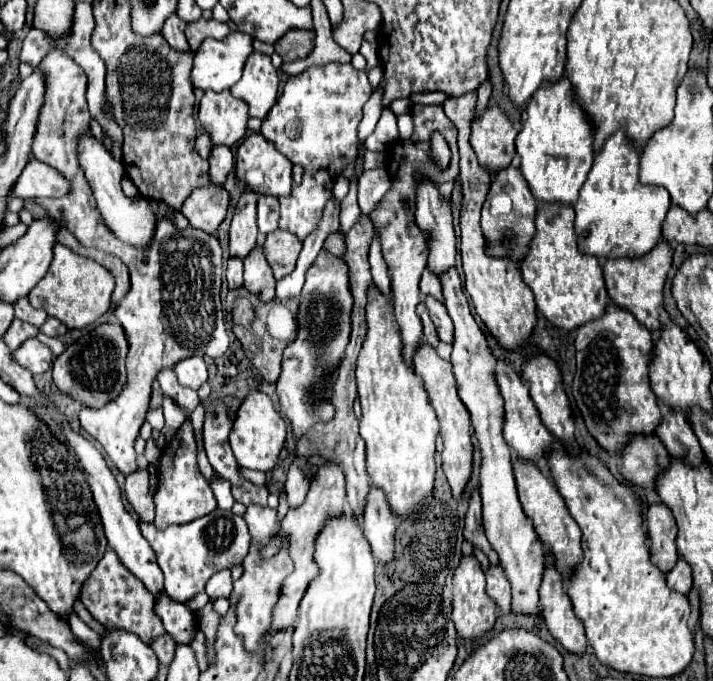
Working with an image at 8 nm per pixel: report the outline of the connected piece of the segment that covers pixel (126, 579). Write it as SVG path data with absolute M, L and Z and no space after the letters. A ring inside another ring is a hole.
M113 551L103 555L103 559L99 561L99 567L95 567L95 571L91 573L91 579L87 579L81 591L81 601L89 609L89 613L107 629L123 629L123 631L135 633L147 645L153 639L157 639L157 635L165 635L165 627L161 625L161 619L153 611L155 607L153 595L149 595L149 591L135 575L125 571L125 567L119 563Z

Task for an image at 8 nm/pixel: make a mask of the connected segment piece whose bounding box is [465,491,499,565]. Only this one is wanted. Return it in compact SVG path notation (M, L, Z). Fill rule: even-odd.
M475 491L471 495L471 505L469 505L469 511L467 511L467 519L465 519L465 539L473 545L473 547L479 547L487 557L489 557L489 563L491 565L497 565L499 559L497 559L497 553L493 551L493 547L489 545L485 533L483 533L483 519L481 519L481 497L479 497L479 491Z

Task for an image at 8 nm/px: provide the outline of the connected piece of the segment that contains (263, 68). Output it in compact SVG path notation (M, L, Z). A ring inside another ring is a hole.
M251 53L243 77L231 87L231 95L243 99L249 105L249 115L265 119L269 107L277 103L277 69L271 63L271 57L261 53Z

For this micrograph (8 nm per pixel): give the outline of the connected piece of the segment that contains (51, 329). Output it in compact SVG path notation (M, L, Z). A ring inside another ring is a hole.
M47 317L47 321L39 327L41 333L49 335L49 337L61 337L67 333L67 327L59 321L59 319L53 319L53 317Z

